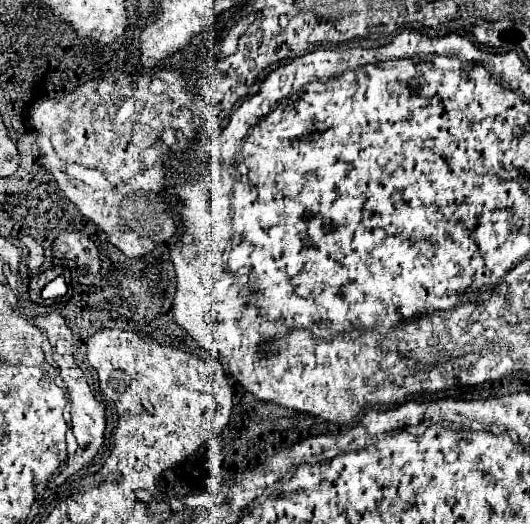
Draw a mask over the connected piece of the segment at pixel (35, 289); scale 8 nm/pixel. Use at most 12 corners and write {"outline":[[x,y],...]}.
{"outline":[[65,267],[31,277],[29,281],[31,301],[43,305],[43,287],[51,279],[65,275]]}

